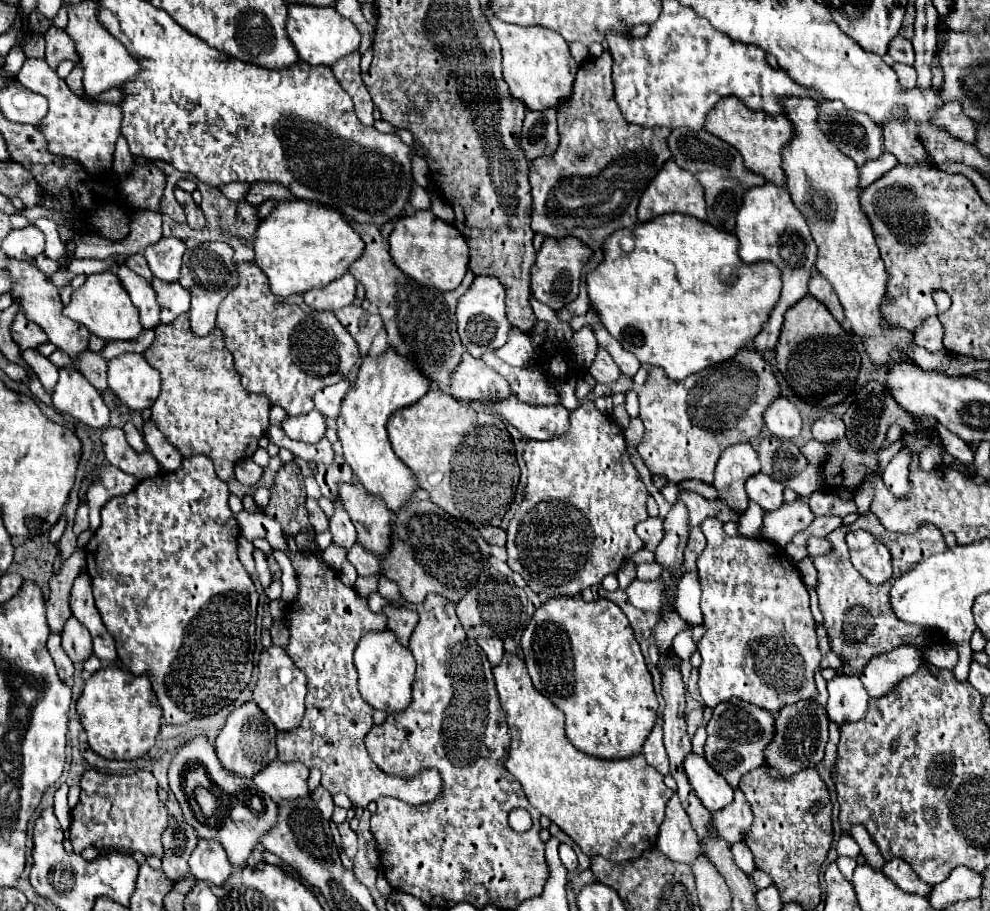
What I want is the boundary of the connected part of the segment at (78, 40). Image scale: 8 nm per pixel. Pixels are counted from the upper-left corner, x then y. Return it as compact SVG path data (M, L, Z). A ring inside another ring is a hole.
M81 1L69 5L69 23L65 33L73 39L77 53L81 53L83 69L85 69L85 93L91 99L97 99L99 93L121 87L125 81L133 79L141 71L141 63L103 27L99 21L99 5L97 1Z

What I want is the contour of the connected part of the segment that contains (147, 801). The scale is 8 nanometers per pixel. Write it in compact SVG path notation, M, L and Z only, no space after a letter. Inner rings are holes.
M89 769L81 777L81 799L71 811L69 839L73 851L81 853L85 847L115 847L133 849L143 855L163 857L161 835L169 827L169 813L157 795L157 779L151 771L137 771L135 775L105 775Z

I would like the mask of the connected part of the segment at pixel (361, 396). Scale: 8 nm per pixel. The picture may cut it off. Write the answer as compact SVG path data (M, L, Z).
M387 349L383 357L363 359L337 417L337 435L343 445L347 465L353 469L365 491L379 495L391 513L397 513L415 497L419 483L411 469L407 469L393 453L387 439L387 421L395 411L415 405L427 393L427 389L429 381L425 381L425 377L421 377L421 373L417 373L417 369L413 369L405 357L397 357L393 349Z

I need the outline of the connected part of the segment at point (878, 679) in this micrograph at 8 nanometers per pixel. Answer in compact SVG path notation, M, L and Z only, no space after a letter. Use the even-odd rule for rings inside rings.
M897 647L889 653L871 657L861 671L859 679L865 685L869 697L883 697L897 681L913 675L923 663L923 651L917 647Z

